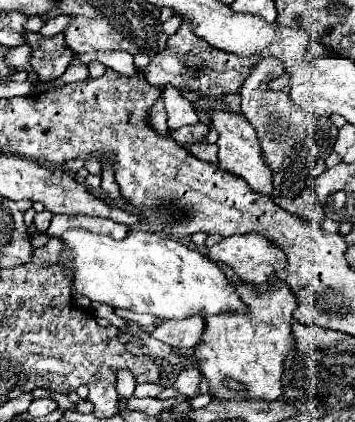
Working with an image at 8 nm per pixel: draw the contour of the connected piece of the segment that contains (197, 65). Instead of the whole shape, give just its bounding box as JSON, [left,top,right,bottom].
[145,23,253,95]

